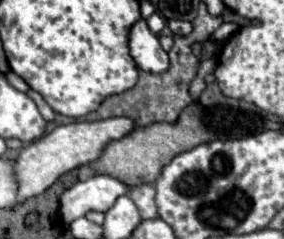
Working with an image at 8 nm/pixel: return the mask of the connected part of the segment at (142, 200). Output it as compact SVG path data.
M146 183L128 189L128 197L136 203L142 219L156 219L158 217L154 195L156 195L154 187L152 185L146 185Z

